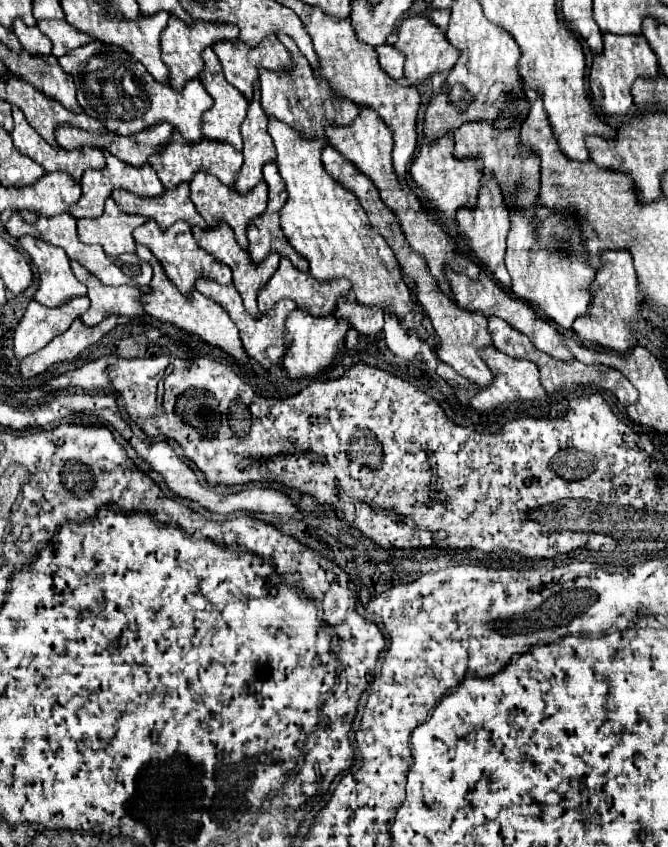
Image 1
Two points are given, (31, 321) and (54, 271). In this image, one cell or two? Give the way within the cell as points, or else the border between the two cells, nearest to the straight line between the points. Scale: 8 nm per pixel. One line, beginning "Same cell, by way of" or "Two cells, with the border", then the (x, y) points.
Two cells, with the border (33, 300), (38, 301), (41, 305), (45, 305), (45, 307), (59, 307), (59, 305), (70, 301), (72, 298), (87, 296)

